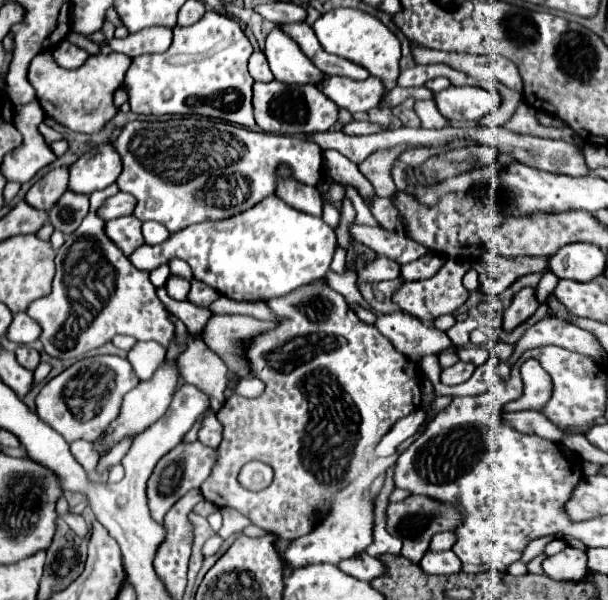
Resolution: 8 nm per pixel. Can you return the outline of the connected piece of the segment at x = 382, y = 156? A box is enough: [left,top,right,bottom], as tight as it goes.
[359,146,411,200]

